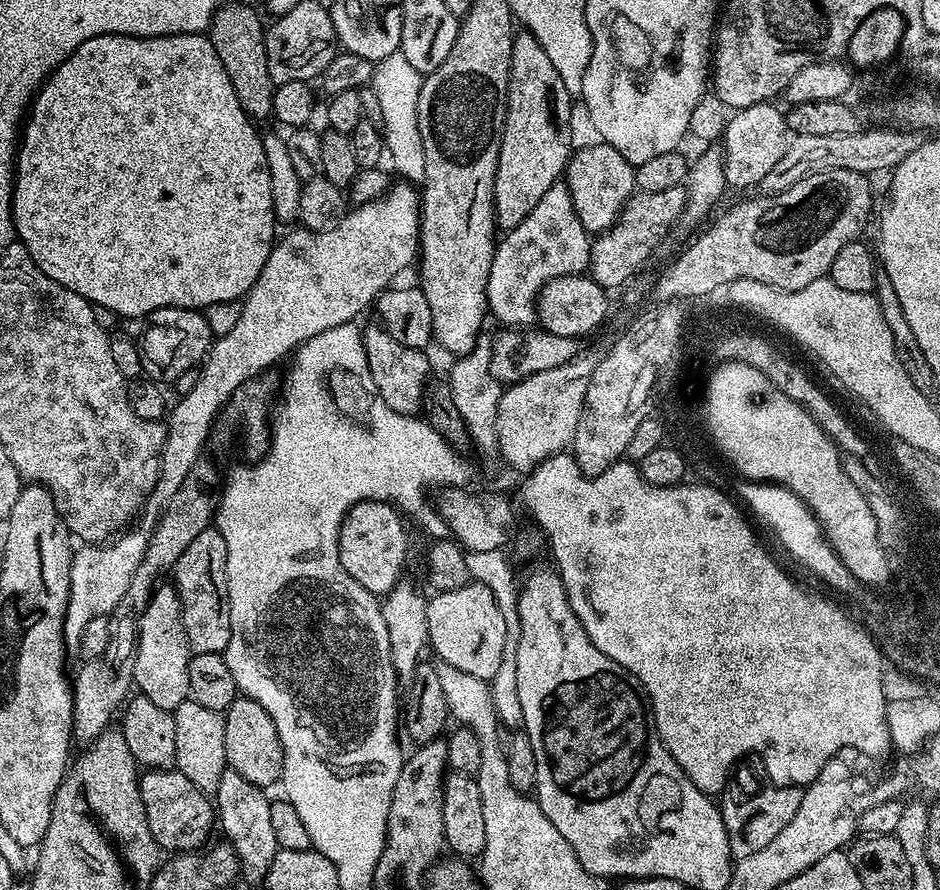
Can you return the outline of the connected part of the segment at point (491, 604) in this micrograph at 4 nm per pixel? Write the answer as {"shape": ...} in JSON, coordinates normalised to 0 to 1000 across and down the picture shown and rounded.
{"shape":[[[500,654],[487,663],[465,665],[454,675],[453,703],[455,704],[455,722],[459,731],[464,731],[471,745],[487,749],[505,762],[522,766],[526,757],[530,757],[530,748],[534,748],[534,730],[538,721],[538,699],[534,699],[534,690],[530,685],[530,676],[526,676],[526,667],[512,656]]]}

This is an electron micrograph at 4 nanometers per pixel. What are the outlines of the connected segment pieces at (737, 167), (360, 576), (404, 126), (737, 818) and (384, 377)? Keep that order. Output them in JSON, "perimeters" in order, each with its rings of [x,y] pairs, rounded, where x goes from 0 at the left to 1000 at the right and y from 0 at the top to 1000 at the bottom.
{"perimeters":[[[[814,115],[784,121],[780,125],[777,137],[768,154],[770,173],[770,204],[776,212],[803,212],[823,191],[823,185],[836,173],[840,149],[838,137],[833,125],[824,121],[824,116]]],[[[386,562],[370,574],[370,581],[362,590],[362,626],[364,636],[385,660],[404,672],[412,667],[431,646],[430,633],[434,629],[434,593],[431,581],[418,567],[407,562]]],[[[428,60],[415,61],[399,73],[394,93],[399,106],[402,106],[403,119],[406,122],[404,144],[409,149],[409,165],[412,179],[417,179],[416,192],[422,193],[430,204],[450,203],[453,196],[453,169],[449,169],[449,151],[445,146],[445,106],[451,97],[451,85]]],[[[779,879],[771,884],[768,891],[764,907],[772,928],[777,955],[783,966],[794,964],[798,960],[811,955],[811,951],[817,949],[836,929],[836,924],[840,924],[840,919],[845,919],[849,904],[853,901],[854,884],[816,884],[810,890],[799,890],[798,887]]],[[[404,362],[388,367],[386,375],[389,411],[394,411],[394,425],[398,425],[398,434],[402,443],[406,443],[406,452],[411,452],[415,461],[423,461],[423,465],[443,467],[451,457],[451,434],[457,426],[452,397],[421,383]]]]}

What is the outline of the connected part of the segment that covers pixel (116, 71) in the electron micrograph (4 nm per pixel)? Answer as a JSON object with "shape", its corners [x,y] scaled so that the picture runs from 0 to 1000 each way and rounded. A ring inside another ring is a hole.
{"shape":[[[207,36],[206,38],[181,38],[180,40],[105,40],[96,43],[83,52],[83,56],[70,65],[54,85],[43,96],[32,118],[32,125],[23,139],[23,147],[19,153],[19,170],[15,181],[15,201],[13,204],[13,254],[20,273],[28,276],[32,290],[48,306],[57,317],[70,321],[70,326],[79,326],[87,335],[91,335],[95,342],[113,344],[113,348],[123,352],[124,356],[149,355],[155,357],[164,348],[169,346],[206,346],[216,348],[222,346],[228,339],[245,339],[255,337],[263,333],[264,327],[270,321],[274,308],[279,308],[279,299],[283,299],[283,290],[287,290],[289,275],[296,269],[296,248],[293,240],[293,231],[288,227],[287,193],[284,191],[283,172],[280,167],[278,149],[272,149],[273,140],[268,131],[263,130],[257,124],[253,106],[245,92],[245,83],[236,74],[236,65],[228,56],[226,46],[220,39]]]}

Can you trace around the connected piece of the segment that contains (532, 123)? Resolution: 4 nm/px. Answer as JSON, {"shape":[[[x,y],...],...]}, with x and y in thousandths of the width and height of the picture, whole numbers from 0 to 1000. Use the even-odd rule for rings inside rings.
{"shape":[[[553,34],[545,43],[545,69],[540,89],[540,122],[534,151],[534,164],[530,173],[530,191],[526,196],[526,236],[529,257],[549,256],[562,244],[564,236],[577,227],[577,218],[585,213],[601,197],[604,178],[611,170],[609,162],[609,117],[611,109],[602,101],[598,83],[589,79],[581,56],[577,56],[572,43],[561,34]]]}

